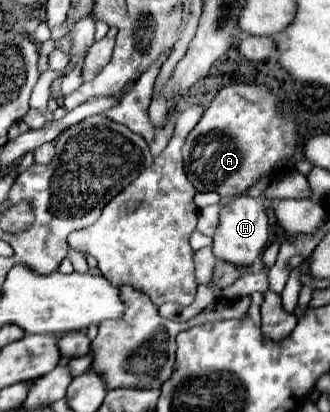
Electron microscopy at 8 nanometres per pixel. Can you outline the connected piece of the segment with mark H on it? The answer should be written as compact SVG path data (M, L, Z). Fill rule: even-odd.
M248 190L244 194L236 194L228 198L222 204L220 222L214 232L214 246L212 246L214 256L218 260L226 260L250 268L260 258L266 242L268 242L268 216L262 202L258 198L252 198Z

